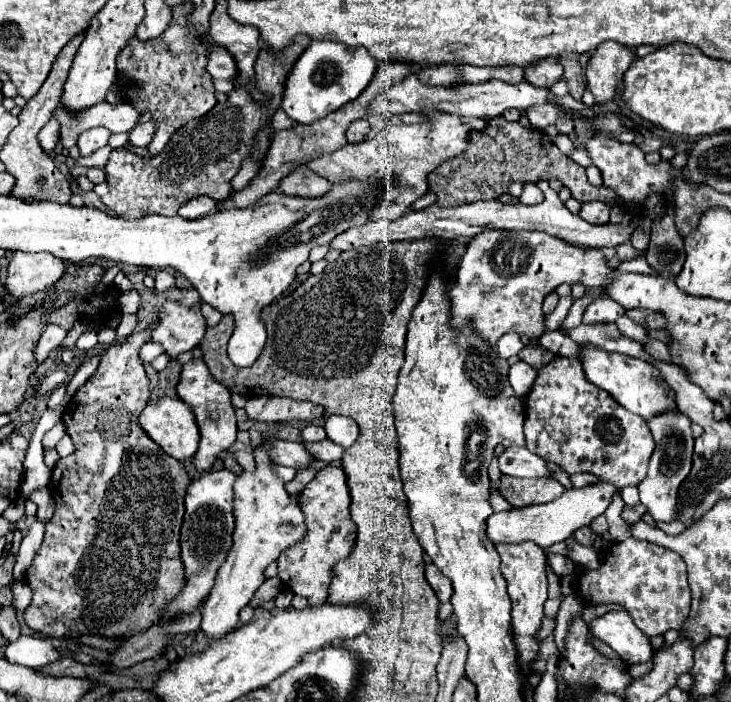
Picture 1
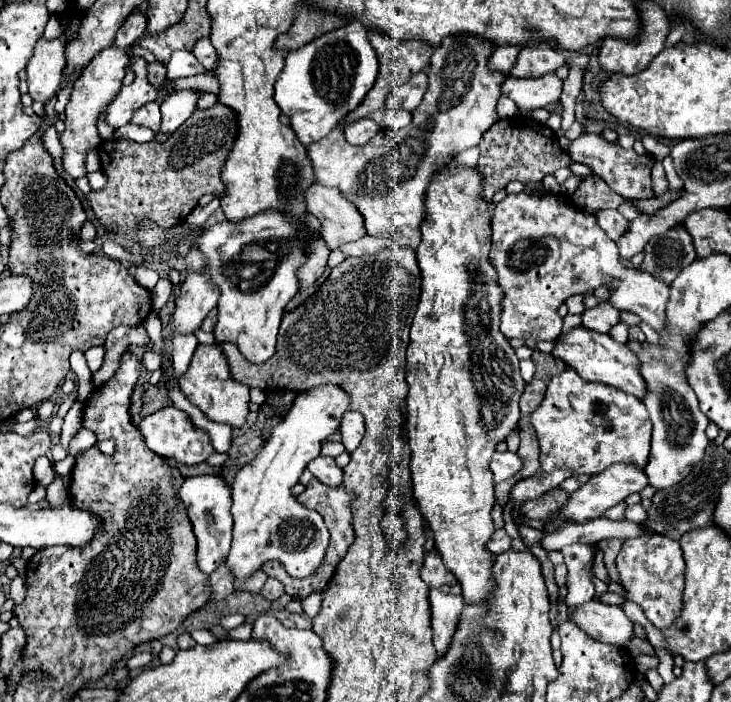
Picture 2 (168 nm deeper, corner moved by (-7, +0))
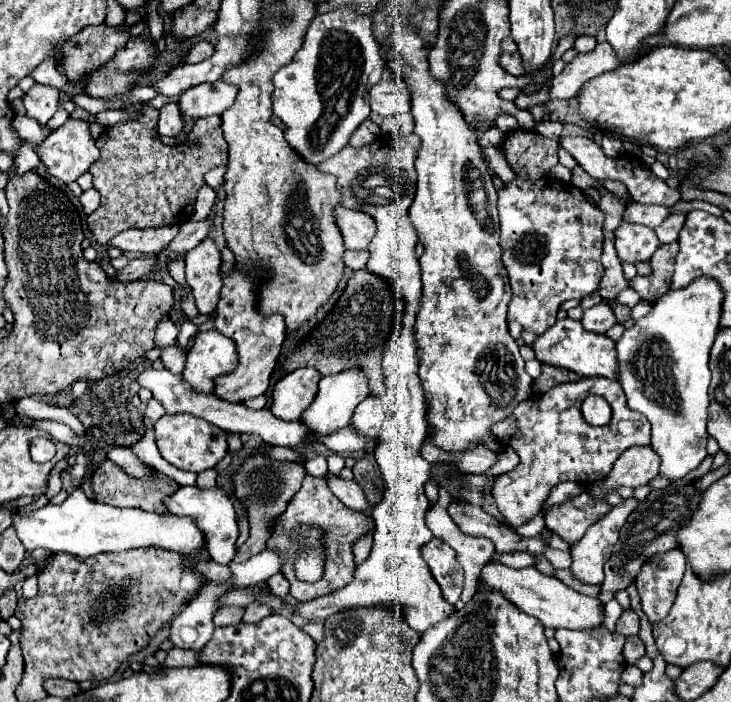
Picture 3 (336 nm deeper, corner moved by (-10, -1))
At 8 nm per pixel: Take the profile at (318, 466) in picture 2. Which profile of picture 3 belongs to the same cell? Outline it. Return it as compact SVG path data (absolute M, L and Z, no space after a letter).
M328 474L328 486L332 488L332 492L352 510L356 512L366 512L368 510L368 498L366 494L362 492L362 488L356 484L356 482L348 482L348 480L342 480L340 476L334 476L334 474Z

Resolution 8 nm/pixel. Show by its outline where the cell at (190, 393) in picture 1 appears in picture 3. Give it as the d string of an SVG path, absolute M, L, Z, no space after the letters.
M218 330L198 332L194 344L186 356L184 380L196 386L196 390L214 390L212 378L224 374L236 366L236 346L230 338L222 336Z

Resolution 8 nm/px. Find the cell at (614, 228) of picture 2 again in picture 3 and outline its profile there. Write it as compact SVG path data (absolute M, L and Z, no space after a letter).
M620 224L616 230L616 250L622 262L648 262L658 246L660 242L652 228L638 224Z

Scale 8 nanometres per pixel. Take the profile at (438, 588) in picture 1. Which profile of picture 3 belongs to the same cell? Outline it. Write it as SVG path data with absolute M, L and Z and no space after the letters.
M432 538L420 550L422 558L430 566L436 582L442 588L442 596L448 604L456 604L460 600L460 592L464 586L464 570L456 558L456 552L438 538Z

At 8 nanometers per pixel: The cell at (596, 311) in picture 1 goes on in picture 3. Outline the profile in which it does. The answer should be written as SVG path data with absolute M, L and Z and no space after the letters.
M600 302L588 310L584 310L584 316L582 316L582 326L590 332L596 332L596 334L604 334L608 328L612 328L616 324L616 318L610 310L610 306L606 302Z

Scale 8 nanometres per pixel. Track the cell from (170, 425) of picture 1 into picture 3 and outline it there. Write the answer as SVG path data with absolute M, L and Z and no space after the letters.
M166 414L164 418L160 418L156 422L154 432L156 432L156 444L160 448L162 458L180 470L200 474L208 468L214 468L228 452L226 432L220 430L218 426L212 426L210 422L204 422L202 418L192 416L192 414L174 414L174 416Z

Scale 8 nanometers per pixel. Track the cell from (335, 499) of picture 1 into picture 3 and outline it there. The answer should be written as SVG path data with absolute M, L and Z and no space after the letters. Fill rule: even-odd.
M306 476L304 484L300 488L300 492L296 494L296 498L288 504L288 510L276 520L276 534L270 536L268 546L276 546L276 550L284 550L284 576L290 582L290 596L298 602L308 602L320 596L326 596L334 590L340 590L344 586L348 586L354 578L354 556L352 556L352 544L356 542L356 538L360 538L366 532L372 532L374 528L374 520L362 512L354 512L348 510L328 488L326 478L314 478L314 476ZM298 526L316 526L324 532L324 548L326 548L326 560L324 560L324 574L318 582L302 582L294 576L294 544L286 534L292 534L298 530Z

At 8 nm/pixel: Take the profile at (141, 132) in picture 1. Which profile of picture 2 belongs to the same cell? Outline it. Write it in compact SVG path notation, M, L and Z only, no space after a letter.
M173 91L161 105L161 135L169 135L173 133L183 121L189 119L189 115L193 115L193 111L197 103L197 91Z

